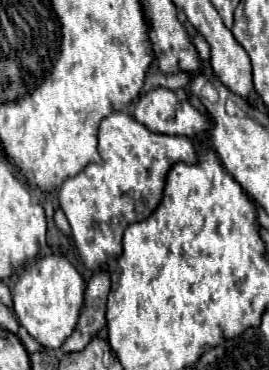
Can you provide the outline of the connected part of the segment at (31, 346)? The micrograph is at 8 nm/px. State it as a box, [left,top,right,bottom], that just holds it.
[16,327,44,353]

